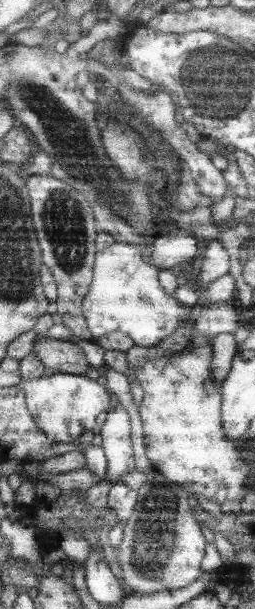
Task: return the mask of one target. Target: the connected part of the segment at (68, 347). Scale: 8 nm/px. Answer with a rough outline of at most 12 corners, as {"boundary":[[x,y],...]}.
{"boundary":[[38,337],[34,353],[54,372],[93,375],[72,342]]}

